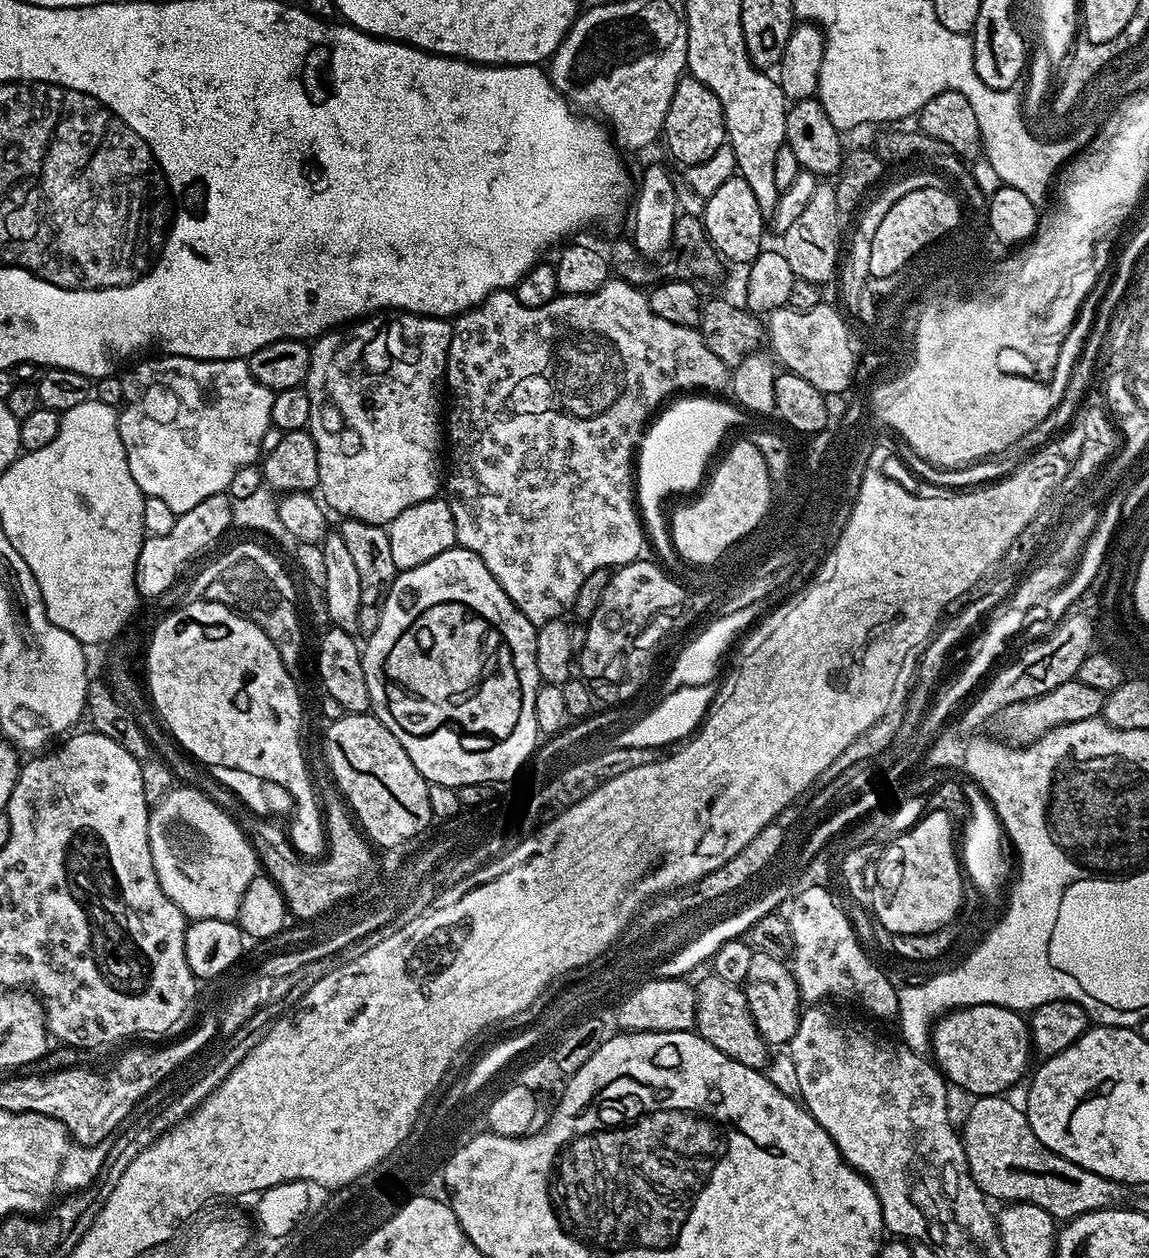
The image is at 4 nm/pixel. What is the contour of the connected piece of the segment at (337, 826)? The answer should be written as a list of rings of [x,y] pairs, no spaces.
[[[329,786],[322,792],[322,807],[326,829],[326,854],[306,862],[305,857],[297,851],[292,856],[276,856],[276,852],[272,852],[268,844],[260,844],[260,850],[256,853],[263,875],[275,882],[289,913],[295,919],[297,916],[297,921],[300,922],[310,921],[310,915],[320,912],[325,905],[333,905],[341,900],[344,893],[353,889],[358,878],[366,874],[365,867],[369,861],[367,849],[352,830],[355,822],[339,788]]]

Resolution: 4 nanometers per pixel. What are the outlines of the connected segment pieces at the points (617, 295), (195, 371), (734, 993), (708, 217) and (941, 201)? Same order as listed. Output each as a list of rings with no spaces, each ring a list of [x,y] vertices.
[[[612,278],[597,292],[581,296],[557,294],[550,302],[546,302],[546,306],[537,308],[522,306],[515,291],[492,292],[477,308],[455,317],[452,326],[446,373],[446,392],[450,397],[450,407],[446,412],[446,456],[452,461],[446,464],[446,499],[454,514],[456,543],[482,558],[486,570],[494,574],[498,586],[506,590],[524,617],[537,626],[561,619],[571,609],[574,598],[578,598],[582,582],[586,582],[594,570],[615,570],[622,564],[633,564],[641,559],[643,552],[640,551],[646,548],[646,529],[634,499],[634,457],[650,421],[657,415],[661,405],[677,394],[688,394],[693,390],[720,394],[730,384],[729,365],[719,360],[710,351],[710,346],[706,346],[699,327],[674,326],[674,322],[658,318],[647,295],[643,291],[640,293],[640,290],[626,280]]]
[[[167,354],[159,357],[161,360],[144,360],[137,368],[132,368],[128,373],[123,373],[124,382],[124,401],[119,409],[120,433],[122,434],[122,446],[126,446],[126,462],[130,466],[130,474],[134,477],[134,482],[143,490],[145,497],[153,496],[160,501],[166,502],[170,510],[176,513],[194,510],[198,502],[206,502],[206,498],[219,496],[227,493],[230,486],[230,478],[238,474],[248,464],[256,464],[261,459],[264,439],[267,438],[268,432],[272,428],[272,419],[270,418],[270,406],[274,393],[262,382],[250,374],[247,359],[238,360],[195,360],[185,356],[170,356]]]
[[[708,974],[696,989],[696,1027],[710,1046],[718,1046],[722,1054],[729,1056],[734,1062],[742,1062],[742,1066],[763,1069],[770,1059],[770,1045],[760,1037],[758,1026],[748,1009],[748,999],[744,996],[744,989],[734,982]]]
[[[739,174],[731,176],[726,182],[722,182],[722,186],[718,186],[718,190],[714,190],[714,194],[707,197],[703,204],[704,228],[708,231],[710,242],[725,261],[731,262],[733,260],[736,264],[747,266],[751,264],[754,258],[758,258],[758,254],[765,247],[764,226],[766,230],[766,217],[758,210],[758,198],[754,198],[754,190],[750,190],[750,186],[746,186],[746,182]]]
[[[941,187],[912,188],[886,210],[886,218],[882,218],[870,245],[870,277],[894,274],[929,246],[955,231],[962,220],[962,204],[947,187]]]

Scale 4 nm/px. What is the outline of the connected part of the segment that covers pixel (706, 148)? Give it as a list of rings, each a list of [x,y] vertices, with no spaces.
[[[691,74],[680,77],[674,90],[674,98],[670,98],[670,110],[666,110],[662,144],[681,166],[706,162],[718,150],[718,146],[726,143],[724,111],[722,102],[718,102],[718,94],[710,90],[710,86],[702,86],[698,78]]]

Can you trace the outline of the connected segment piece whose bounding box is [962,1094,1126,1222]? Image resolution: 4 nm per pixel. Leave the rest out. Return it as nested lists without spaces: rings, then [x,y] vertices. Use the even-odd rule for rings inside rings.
[[[1004,1094],[975,1097],[971,1101],[972,1109],[968,1112],[968,1121],[965,1122],[964,1128],[962,1124],[962,1139],[968,1169],[974,1182],[982,1189],[985,1196],[993,1201],[1042,1206],[1042,1210],[1046,1210],[1060,1222],[1070,1221],[1075,1216],[1081,1216],[1087,1212],[1111,1208],[1123,1201],[1120,1199],[1126,1192],[1125,1185],[1121,1184],[1119,1180],[1111,1180],[1105,1176],[1094,1174],[1090,1170],[1051,1152],[1038,1138],[1038,1134],[1034,1134],[1028,1121],[1027,1111],[1021,1105],[1019,1108],[1018,1105],[1011,1104],[1007,1100],[1008,1098]]]

